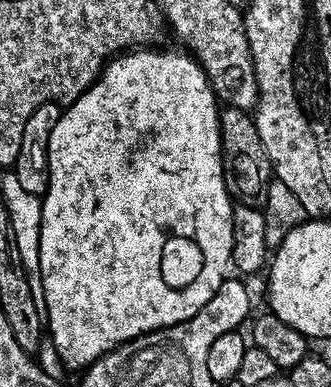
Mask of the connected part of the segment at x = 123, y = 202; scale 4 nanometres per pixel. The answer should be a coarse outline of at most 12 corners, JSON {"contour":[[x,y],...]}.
{"contour":[[187,51],[111,57],[40,206],[68,368],[226,278],[221,109]]}

